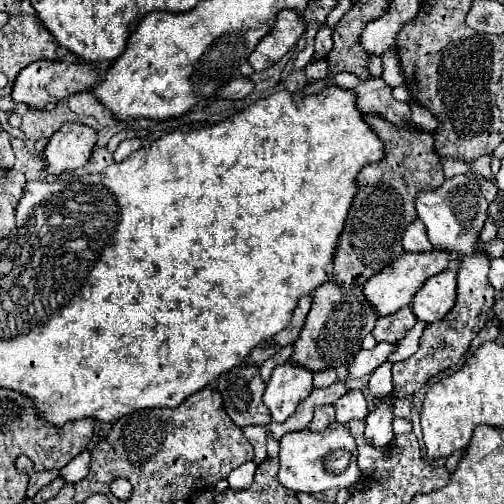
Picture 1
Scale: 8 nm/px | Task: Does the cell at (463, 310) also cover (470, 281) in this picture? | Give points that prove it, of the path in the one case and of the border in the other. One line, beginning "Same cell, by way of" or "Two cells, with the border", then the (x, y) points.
Same cell, by way of (465, 292)

